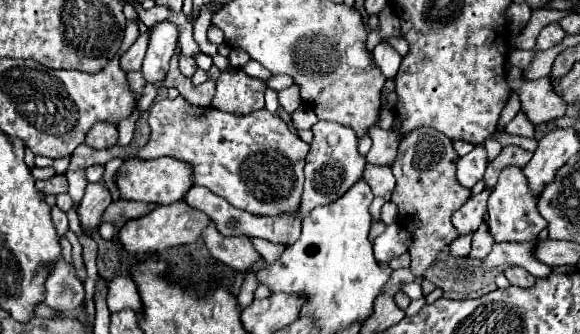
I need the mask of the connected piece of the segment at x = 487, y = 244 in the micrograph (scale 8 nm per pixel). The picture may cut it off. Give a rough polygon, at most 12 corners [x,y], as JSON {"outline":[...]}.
{"outline":[[488,225],[476,229],[470,257],[484,259],[496,241]]}

